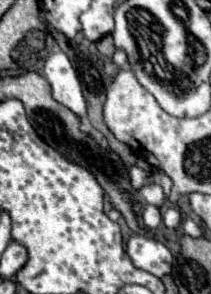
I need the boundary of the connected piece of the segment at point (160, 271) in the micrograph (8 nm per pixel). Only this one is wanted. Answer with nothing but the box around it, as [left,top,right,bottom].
[128,234,172,278]

